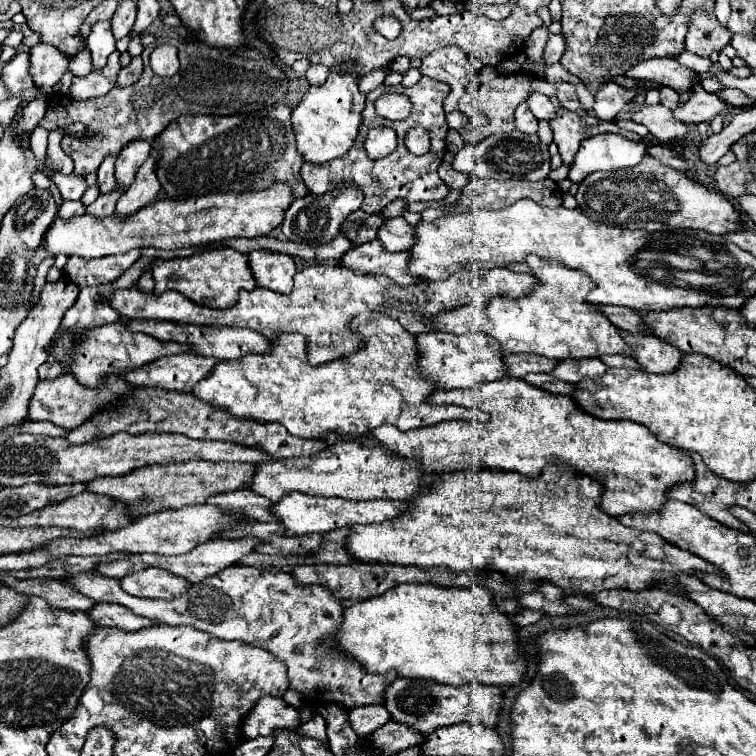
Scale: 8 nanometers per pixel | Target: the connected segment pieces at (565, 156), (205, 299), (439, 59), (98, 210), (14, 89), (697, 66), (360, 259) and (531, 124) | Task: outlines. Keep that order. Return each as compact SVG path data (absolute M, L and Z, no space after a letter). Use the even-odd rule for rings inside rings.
M559 109L559 117L551 121L551 129L555 135L555 143L559 147L559 155L563 159L563 165L573 165L575 153L579 149L579 143L587 137L599 135L599 133L617 133L634 141L642 141L642 138L632 132L617 127L613 121L599 121L597 117L577 117L575 113L567 109Z
M201 249L199 253L185 257L185 259L171 259L171 261L155 261L153 265L153 279L155 279L155 295L161 295L161 291L179 291L187 299L191 299L197 305L213 307L213 309L227 309L237 303L237 295L241 289L253 291L257 287L257 281L249 269L247 255L229 249Z
M455 47L435 49L435 53L429 53L421 61L419 71L425 77L437 79L451 87L451 93L445 99L445 111L455 111L457 101L465 93L465 85L467 85L467 53Z
M117 185L115 193L111 193L111 195L107 195L107 197L97 197L97 201L87 207L87 213L93 215L93 217L99 217L99 219L105 219L105 217L113 215L115 201L121 197L121 193L123 193L123 191L121 191L119 185Z
M17 53L9 63L5 63L1 69L1 79L5 81L11 95L21 99L21 91L33 87L31 75L27 73L27 53Z
M683 51L683 53L679 53L675 59L677 59L681 65L695 69L701 77L705 77L705 75L711 71L711 61L709 61L708 57L699 57L699 55L693 55L693 53L689 53L689 51Z
M375 239L351 249L351 253L347 253L347 257L341 259L341 265L355 269L357 273L385 275L393 279L397 285L413 285L425 281L421 277L411 277L409 259L411 259L409 251L389 253L383 249L381 241Z
M521 103L515 111L515 127L521 133L537 133L537 119L531 113L531 109L527 107L527 103Z

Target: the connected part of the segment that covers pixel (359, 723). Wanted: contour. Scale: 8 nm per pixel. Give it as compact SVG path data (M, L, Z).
M363 705L363 707L353 707L349 711L349 721L353 731L357 733L357 737L365 739L369 737L375 729L383 727L387 721L391 719L389 711L385 709L385 705Z

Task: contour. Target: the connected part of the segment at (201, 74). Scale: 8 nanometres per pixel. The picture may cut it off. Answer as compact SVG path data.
M201 41L173 43L179 51L181 69L169 79L153 73L153 69L149 67L151 49L145 47L141 53L141 59L145 63L143 73L131 87L115 87L103 97L85 101L75 101L63 93L53 93L47 97L47 111L39 127L57 129L81 121L97 131L97 137L87 147L63 149L73 159L75 175L85 177L89 173L95 173L105 157L117 157L119 151L131 141L151 141L181 115L237 115L261 111L279 103L289 89L289 75L267 55L255 49L245 47L243 51L229 53L205 47Z

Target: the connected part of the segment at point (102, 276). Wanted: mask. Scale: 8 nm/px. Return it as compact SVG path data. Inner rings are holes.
M133 249L129 253L121 253L115 257L99 257L99 259L85 259L79 255L71 255L67 259L67 265L63 267L65 277L79 285L101 285L101 283L111 283L121 277L123 271L127 271L137 259L139 259L141 249Z

